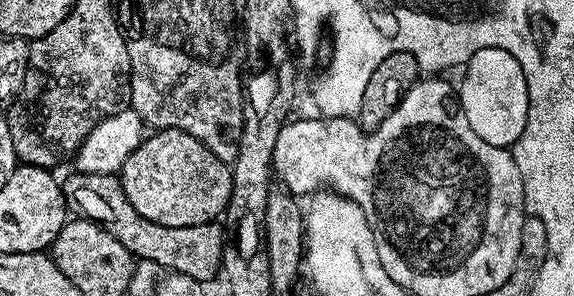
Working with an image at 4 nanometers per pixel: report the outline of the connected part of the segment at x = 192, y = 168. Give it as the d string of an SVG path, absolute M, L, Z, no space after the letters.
M176 128L155 130L151 137L144 139L129 154L125 166L118 173L121 186L125 190L125 198L129 198L129 206L141 214L141 218L149 218L149 222L157 222L161 226L197 226L218 221L227 211L229 194L231 193L231 170L228 164L221 162L213 150L209 150L197 138L185 134Z

